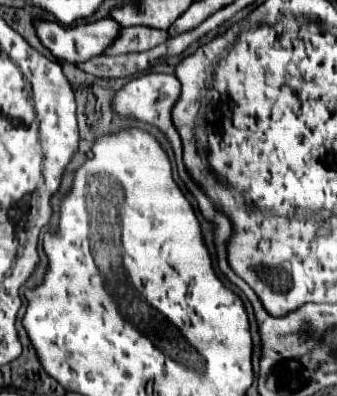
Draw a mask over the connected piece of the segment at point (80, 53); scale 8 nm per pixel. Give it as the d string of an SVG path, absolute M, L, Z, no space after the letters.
M34 17L32 25L42 45L50 49L56 59L68 63L80 63L100 55L108 47L108 41L120 31L120 25L112 19L62 27L56 21Z

